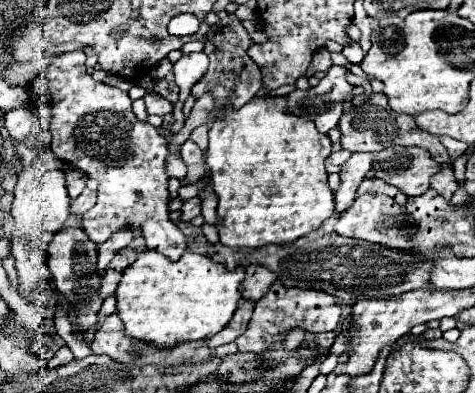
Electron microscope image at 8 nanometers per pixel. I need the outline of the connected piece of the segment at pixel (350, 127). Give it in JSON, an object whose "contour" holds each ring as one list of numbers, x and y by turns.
{"contour":[[370,92,364,98,364,104,352,106,350,110,344,110,336,128,342,134,340,144,348,152,380,152,386,146,394,146,394,144,418,146,418,148,424,148,438,164,452,166,452,158,448,156,448,150,442,146,442,142,430,134,418,134,418,130,414,130,414,116,396,114,394,110,390,110,388,98,382,92]]}

